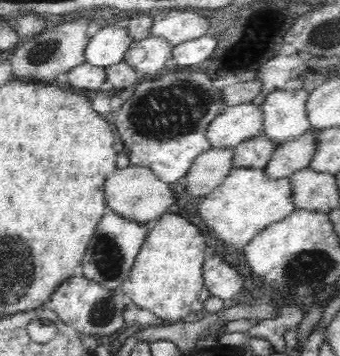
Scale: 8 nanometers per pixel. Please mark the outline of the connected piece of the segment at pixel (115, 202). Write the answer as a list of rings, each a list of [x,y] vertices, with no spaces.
[[[129,165],[125,169],[117,169],[105,181],[105,197],[109,209],[131,221],[142,223],[158,219],[169,211],[169,205],[173,205],[173,191],[169,184],[160,181],[155,172],[143,166]]]

